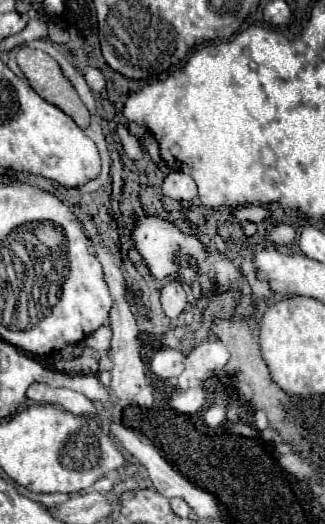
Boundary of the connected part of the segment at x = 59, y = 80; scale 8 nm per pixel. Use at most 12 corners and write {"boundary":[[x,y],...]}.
{"boundary":[[22,45],[16,61],[42,99],[80,129],[88,109],[48,53]]}

